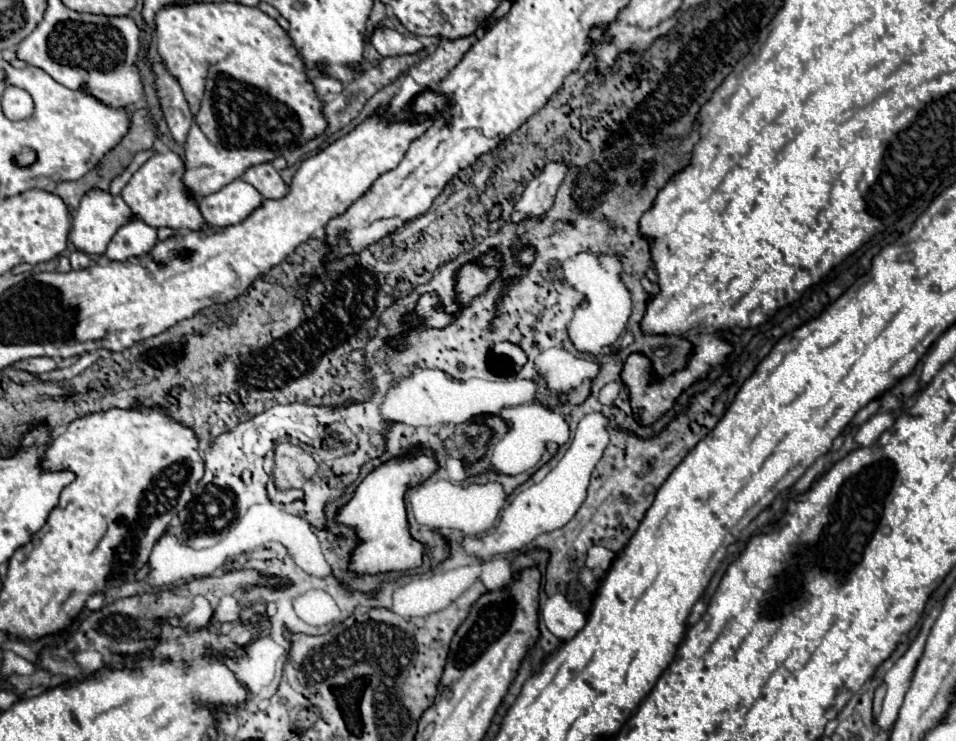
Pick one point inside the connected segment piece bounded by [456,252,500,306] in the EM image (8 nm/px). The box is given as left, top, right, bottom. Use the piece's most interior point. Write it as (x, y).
(473, 278)

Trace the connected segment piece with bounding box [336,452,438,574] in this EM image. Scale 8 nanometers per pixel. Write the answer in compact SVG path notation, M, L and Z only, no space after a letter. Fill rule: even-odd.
M416 452L408 458L398 458L388 464L382 464L370 472L358 486L354 498L338 512L336 520L356 528L362 544L352 554L352 570L356 572L390 572L390 570L412 570L422 564L422 544L410 538L404 494L412 484L420 484L438 470L438 462L432 456Z

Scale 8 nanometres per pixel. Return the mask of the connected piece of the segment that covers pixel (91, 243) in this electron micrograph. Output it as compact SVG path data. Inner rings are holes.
M92 188L88 190L82 200L80 206L74 214L72 220L72 232L70 232L70 242L86 252L86 254L102 254L104 248L108 246L108 240L112 240L112 236L116 234L116 230L124 224L128 224L132 220L132 210L126 206L126 202L122 200L122 196L112 196L106 190L100 188Z

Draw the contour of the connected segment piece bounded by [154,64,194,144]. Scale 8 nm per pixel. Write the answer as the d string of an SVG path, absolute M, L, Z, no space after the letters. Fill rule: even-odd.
M154 64L154 72L158 74L156 90L162 98L162 110L164 110L168 128L170 128L174 140L178 144L184 144L188 130L190 130L190 124L194 120L190 106L188 106L182 90L180 90L180 84L168 74L164 64Z

